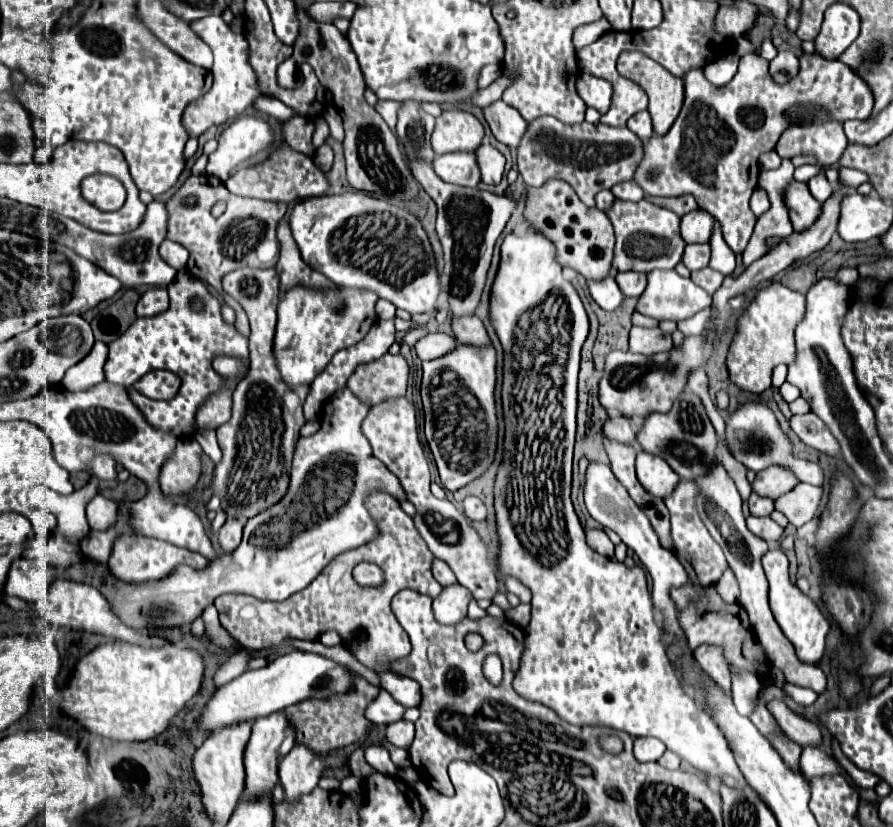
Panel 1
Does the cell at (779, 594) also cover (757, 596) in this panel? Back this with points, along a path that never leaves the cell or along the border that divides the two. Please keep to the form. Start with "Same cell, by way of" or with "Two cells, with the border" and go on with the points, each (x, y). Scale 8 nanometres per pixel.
Two cells, with the border (771, 546), (761, 559), (766, 578), (769, 582), (769, 605), (778, 626), (780, 626), (784, 636), (790, 640), (794, 647)

